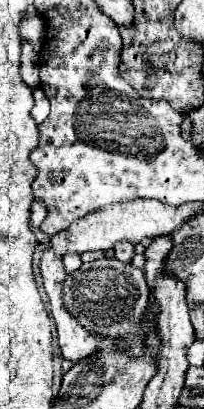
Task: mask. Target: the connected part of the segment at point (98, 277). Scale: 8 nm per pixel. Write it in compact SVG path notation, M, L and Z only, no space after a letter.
M108 257L82 263L78 271L66 275L62 297L70 315L82 323L88 333L116 341L120 351L128 357L140 357L140 353L146 351L142 323L148 311L148 285L142 269Z

